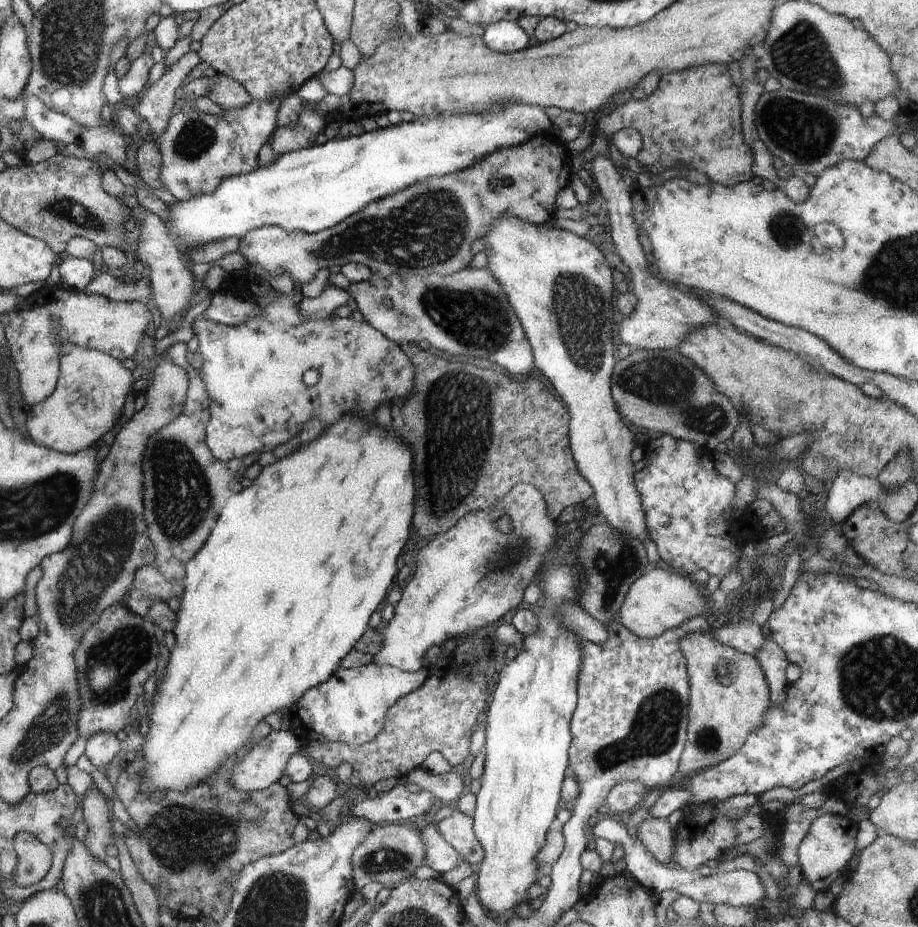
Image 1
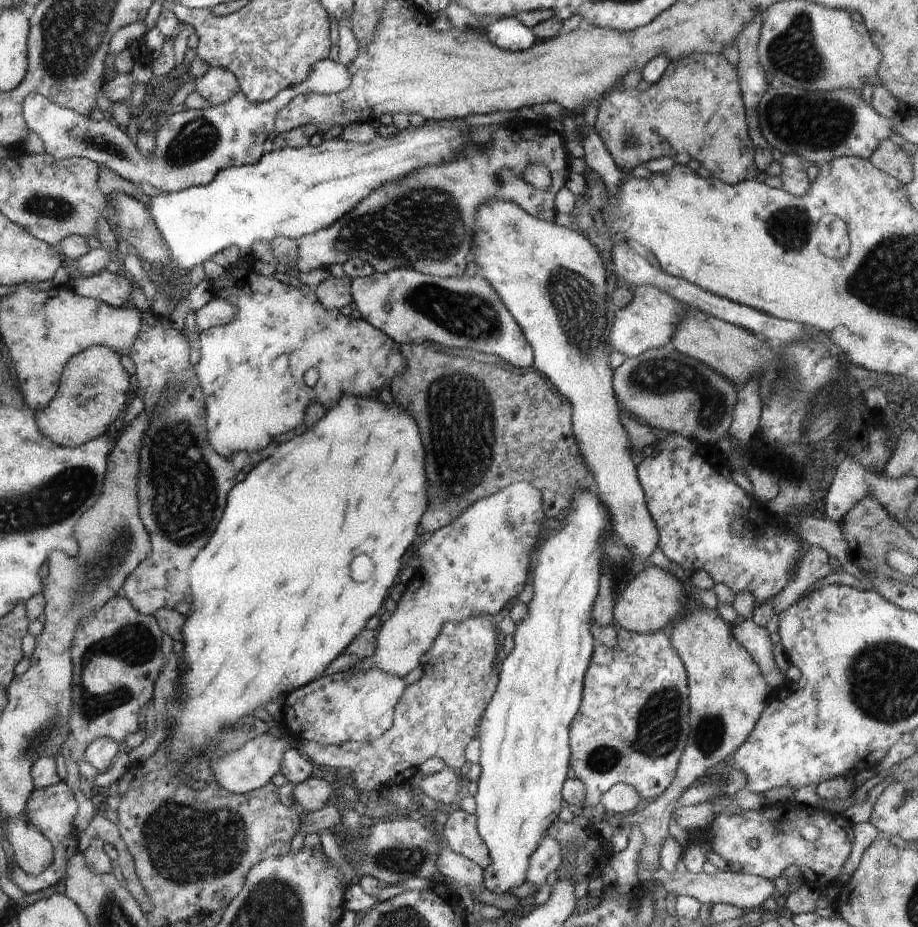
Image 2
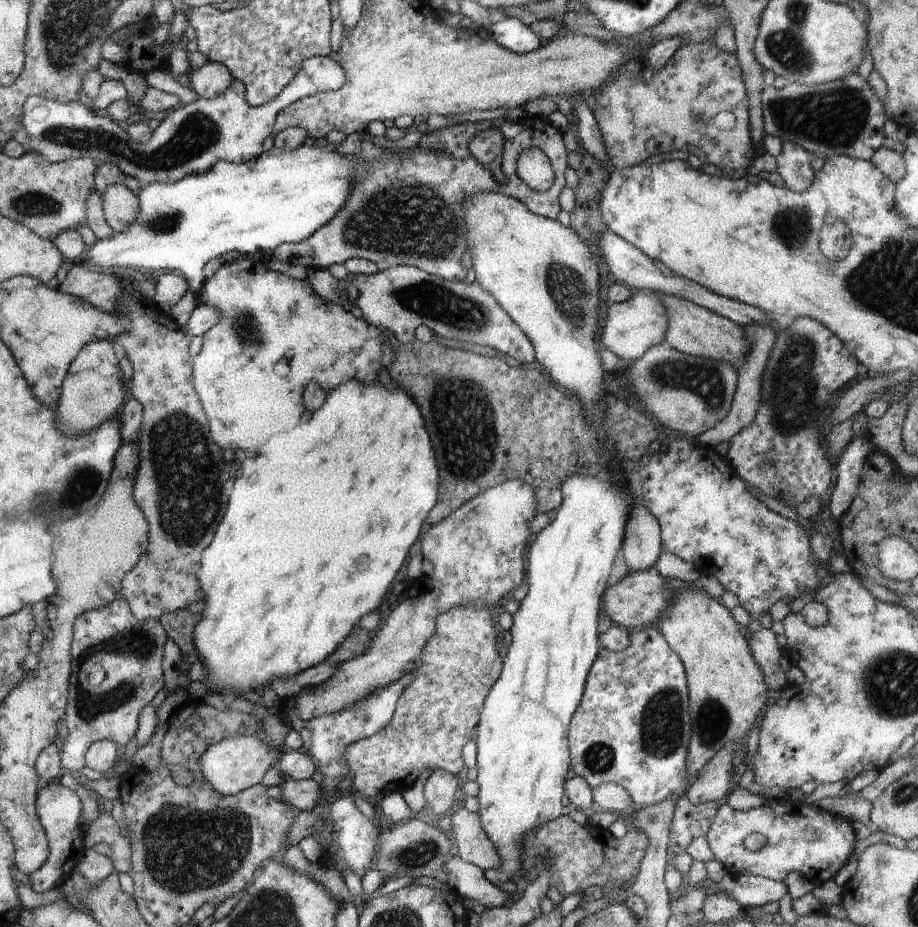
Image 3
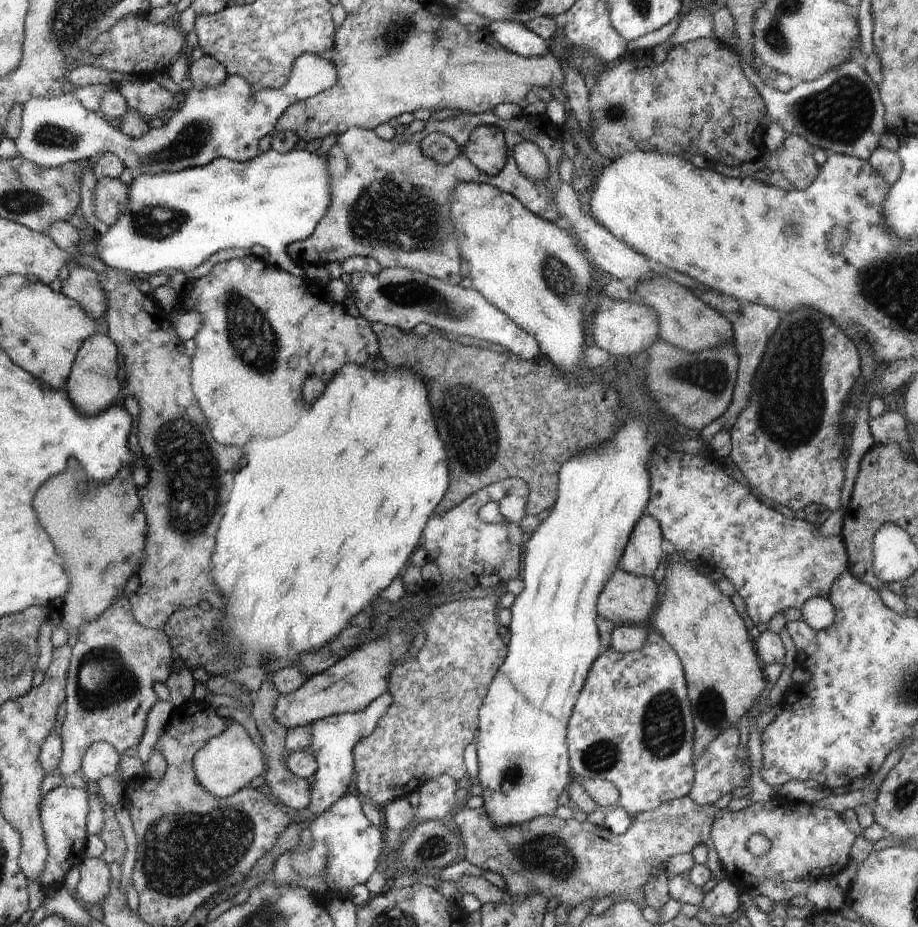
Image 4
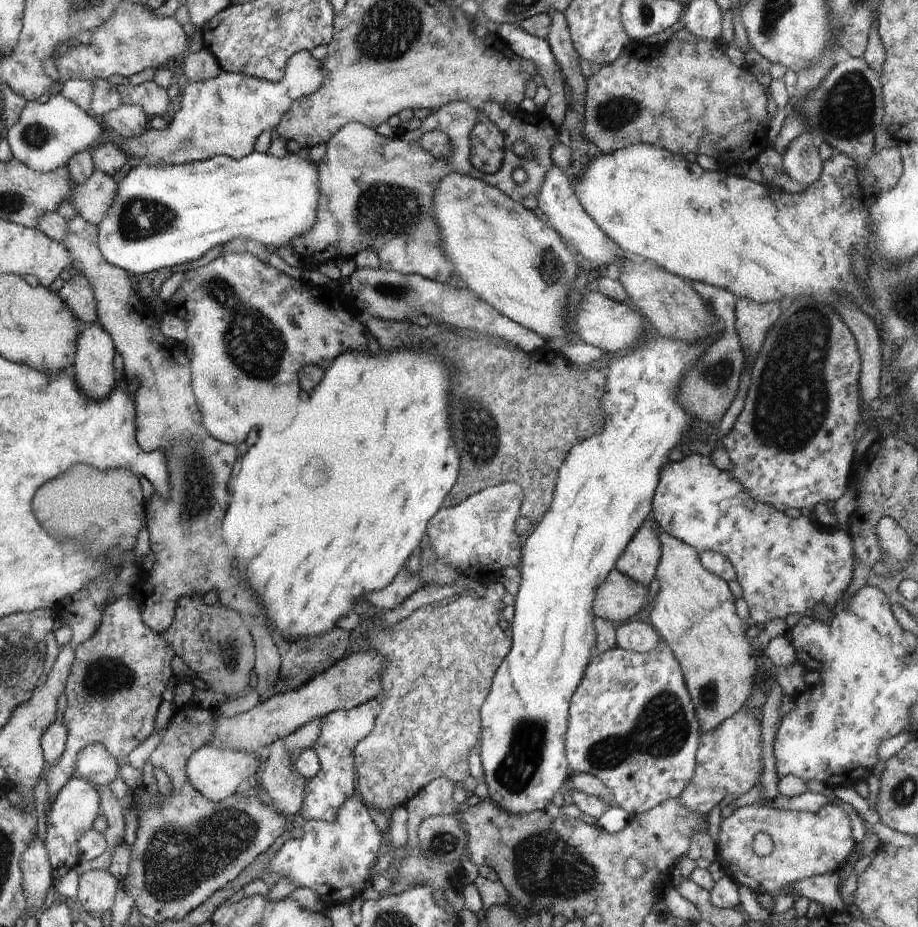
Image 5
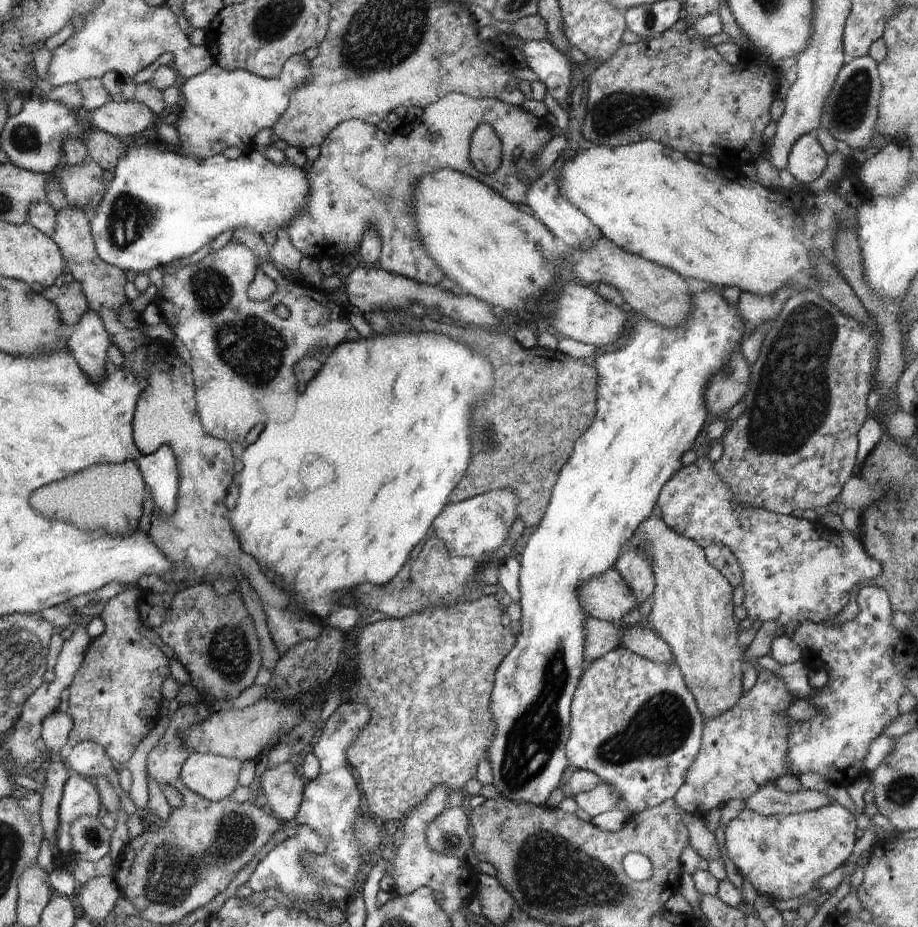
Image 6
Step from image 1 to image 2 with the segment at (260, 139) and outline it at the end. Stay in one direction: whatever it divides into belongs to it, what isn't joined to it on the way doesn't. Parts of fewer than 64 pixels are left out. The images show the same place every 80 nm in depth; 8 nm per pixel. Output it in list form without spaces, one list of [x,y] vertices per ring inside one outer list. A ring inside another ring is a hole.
[[[326,59],[313,64],[304,82],[281,90],[272,100],[255,103],[240,90],[223,105],[210,106],[205,110],[186,108],[168,116],[162,128],[155,130],[155,149],[149,157],[137,149],[126,132],[111,118],[79,115],[38,93],[28,94],[23,100],[23,119],[30,132],[40,136],[46,153],[54,158],[86,157],[136,185],[148,182],[162,193],[175,193],[188,187],[210,184],[222,169],[255,165],[264,155],[264,142],[275,134],[278,111],[292,98],[303,98],[306,93],[338,94],[344,92],[350,83],[348,69],[342,63]]]

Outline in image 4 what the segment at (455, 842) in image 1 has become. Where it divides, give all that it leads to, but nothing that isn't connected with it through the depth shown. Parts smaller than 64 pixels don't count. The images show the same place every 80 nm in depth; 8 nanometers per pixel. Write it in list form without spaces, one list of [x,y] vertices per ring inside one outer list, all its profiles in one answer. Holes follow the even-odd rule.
[[[686,795],[664,802],[653,811],[644,811],[633,816],[630,828],[621,835],[612,834],[608,829],[586,821],[581,823],[573,817],[560,819],[555,815],[535,818],[513,827],[496,827],[489,821],[484,807],[469,809],[461,804],[451,815],[451,820],[458,828],[462,839],[460,858],[478,866],[482,871],[496,872],[506,882],[506,892],[512,895],[523,894],[526,897],[542,893],[546,898],[556,897],[561,904],[575,908],[586,898],[616,895],[616,903],[625,900],[636,903],[639,908],[645,907],[646,901],[642,887],[648,880],[650,871],[656,867],[666,870],[666,861],[670,856],[692,852],[692,849],[709,839],[711,826],[718,809],[714,805],[698,805]]]

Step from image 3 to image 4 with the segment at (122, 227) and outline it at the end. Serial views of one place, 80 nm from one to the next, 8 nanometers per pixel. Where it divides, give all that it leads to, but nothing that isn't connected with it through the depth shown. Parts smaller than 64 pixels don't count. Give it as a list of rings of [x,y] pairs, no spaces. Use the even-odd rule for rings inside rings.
[[[103,178],[97,181],[95,194],[94,214],[104,223],[111,227],[117,222],[117,218],[125,212],[129,203],[129,186],[120,179]]]

